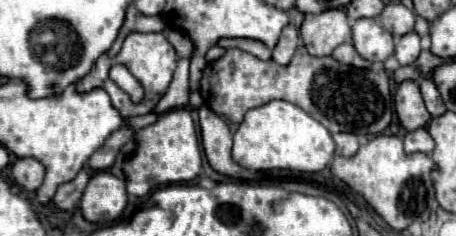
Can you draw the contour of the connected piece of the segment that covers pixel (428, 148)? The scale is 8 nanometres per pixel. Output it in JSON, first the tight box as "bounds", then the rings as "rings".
{"bounds":[404,129,434,155],"rings":[[[416,129],[406,133],[404,137],[404,151],[406,153],[426,153],[430,155],[434,151],[434,139],[426,129]]]}

